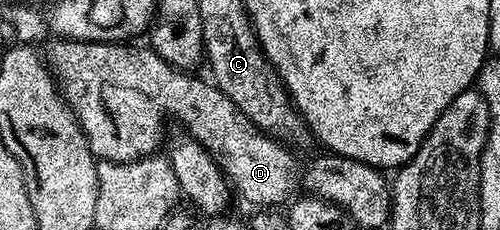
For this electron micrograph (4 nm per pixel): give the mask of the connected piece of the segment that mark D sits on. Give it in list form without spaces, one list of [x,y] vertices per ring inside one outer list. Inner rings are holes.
[[[63,38],[53,41],[50,71],[60,89],[60,95],[76,115],[93,156],[124,164],[127,160],[139,160],[142,156],[153,155],[159,149],[156,147],[164,132],[164,119],[173,116],[184,123],[183,131],[198,141],[216,160],[231,187],[240,191],[242,199],[260,204],[256,206],[280,206],[276,204],[282,203],[284,199],[287,201],[293,195],[292,187],[298,184],[298,168],[296,172],[293,149],[254,126],[254,122],[250,122],[250,118],[246,118],[246,114],[242,114],[242,110],[238,110],[238,106],[234,106],[234,102],[230,102],[230,98],[226,98],[226,94],[222,94],[215,83],[207,79],[199,80],[196,74],[171,67],[148,46],[127,48],[130,46],[124,42],[84,43]]]

